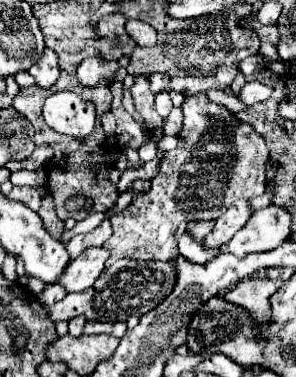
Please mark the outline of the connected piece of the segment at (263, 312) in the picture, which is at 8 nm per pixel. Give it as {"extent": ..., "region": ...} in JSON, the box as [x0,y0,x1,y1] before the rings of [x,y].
{"extent":[224,277,278,323],"region":[[[248,277],[238,283],[238,287],[230,289],[224,299],[230,303],[236,303],[244,307],[258,323],[268,319],[270,313],[270,295],[278,289],[278,285],[270,279],[258,279],[258,277]]]}

